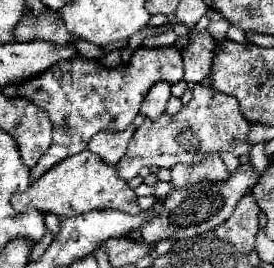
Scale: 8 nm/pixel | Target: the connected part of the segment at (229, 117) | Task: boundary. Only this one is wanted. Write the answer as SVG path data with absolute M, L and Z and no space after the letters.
M197 84L193 90L191 102L183 104L183 108L175 116L169 116L167 112L163 112L157 120L145 120L135 130L123 160L117 164L119 176L125 180L131 180L133 176L139 174L143 166L173 168L173 164L179 164L179 162L197 164L207 154L219 152L219 150L229 150L235 156L249 154L251 150L251 146L247 144L249 126L251 124L243 118L235 98Z

